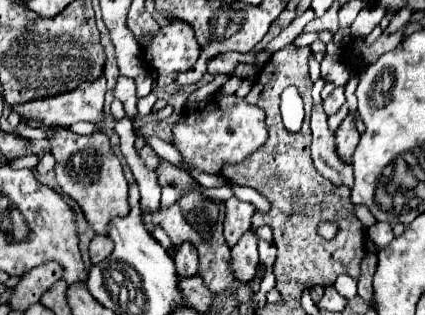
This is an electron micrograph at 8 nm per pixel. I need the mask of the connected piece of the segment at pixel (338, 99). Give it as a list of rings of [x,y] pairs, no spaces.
[[[336,86],[334,90],[332,90],[332,94],[322,102],[324,104],[324,112],[328,114],[328,116],[332,116],[332,114],[336,114],[338,110],[340,110],[340,106],[346,102],[346,96],[344,96],[344,86]]]

